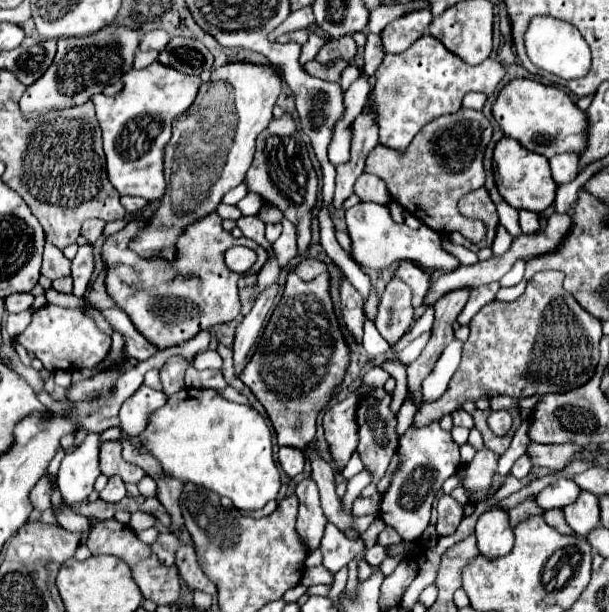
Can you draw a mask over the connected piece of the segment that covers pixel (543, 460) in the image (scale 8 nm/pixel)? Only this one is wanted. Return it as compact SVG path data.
M531 442L527 454L531 456L535 466L549 468L549 470L563 470L573 460L573 454L581 454L581 450L585 448L573 446L571 442L557 444L557 446L541 446L541 444Z

